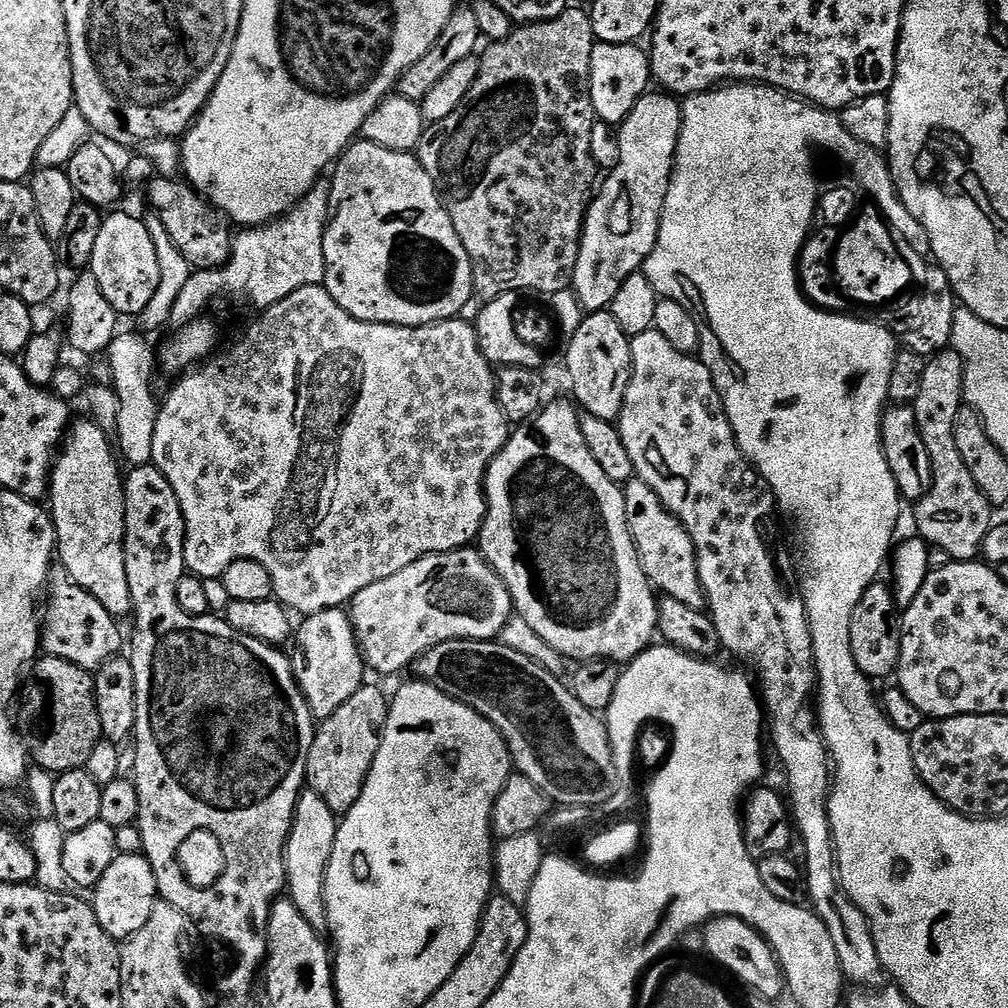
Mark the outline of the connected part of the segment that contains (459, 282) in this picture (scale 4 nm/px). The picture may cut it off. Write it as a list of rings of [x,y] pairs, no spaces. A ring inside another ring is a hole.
[[[363,138],[348,145],[334,165],[330,176],[330,202],[328,203],[328,221],[324,227],[322,238],[322,254],[324,255],[324,282],[322,287],[338,302],[346,314],[358,318],[362,322],[375,324],[393,324],[403,328],[421,328],[427,324],[437,324],[443,320],[457,319],[463,313],[464,305],[473,299],[472,263],[470,254],[466,254],[466,246],[462,246],[462,238],[454,230],[454,222],[450,222],[450,214],[440,201],[430,174],[420,165],[413,153],[386,150],[386,146],[378,146]]]

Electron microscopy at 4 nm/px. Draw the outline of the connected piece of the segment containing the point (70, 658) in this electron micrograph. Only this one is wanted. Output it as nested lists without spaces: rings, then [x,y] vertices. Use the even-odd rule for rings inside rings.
[[[62,566],[53,567],[46,589],[46,601],[48,605],[42,608],[42,648],[49,656],[57,656],[66,662],[74,662],[74,666],[82,666],[82,670],[95,673],[107,660],[113,660],[121,655],[120,628],[117,617],[110,615],[106,606],[94,598],[82,586],[78,586],[68,577],[68,571]]]

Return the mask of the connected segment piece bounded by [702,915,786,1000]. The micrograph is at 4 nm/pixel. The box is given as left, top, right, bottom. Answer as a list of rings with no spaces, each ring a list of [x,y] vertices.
[[[713,916],[703,925],[704,952],[712,955],[728,972],[733,972],[748,988],[753,988],[760,996],[776,1000],[786,992],[786,985],[776,960],[776,953],[756,929],[751,928],[745,920],[733,916]]]

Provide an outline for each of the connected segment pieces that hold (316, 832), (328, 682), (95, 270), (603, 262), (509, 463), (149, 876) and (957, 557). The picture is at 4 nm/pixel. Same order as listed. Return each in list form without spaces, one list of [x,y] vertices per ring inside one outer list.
[[[310,790],[301,792],[288,841],[284,847],[284,869],[286,870],[286,896],[298,906],[298,914],[314,926],[314,930],[323,933],[328,926],[328,915],[324,905],[324,875],[330,866],[334,854],[338,817],[336,813]]]
[[[327,608],[304,616],[301,621],[298,624],[298,640],[300,636],[304,668],[295,669],[296,681],[300,684],[313,717],[322,721],[330,718],[330,714],[334,714],[342,702],[347,702],[358,689],[364,687],[364,655],[360,652],[360,643],[356,641],[352,617],[344,608]]]
[[[113,211],[113,216],[105,215],[100,222],[98,230],[98,242],[94,245],[94,254],[90,270],[94,278],[98,278],[98,286],[102,294],[106,294],[106,302],[114,306],[114,310],[120,313],[121,317],[139,317],[146,306],[150,306],[150,298],[154,298],[154,290],[158,290],[160,275],[158,274],[158,250],[154,250],[154,238],[150,238],[150,230],[146,230],[143,219],[138,215],[131,216],[128,212]]]
[[[649,90],[642,98],[638,98],[634,110],[630,110],[623,124],[619,125],[620,153],[616,156],[612,173],[605,178],[604,185],[602,180],[589,203],[588,215],[584,218],[584,231],[580,233],[578,262],[574,266],[571,291],[576,293],[585,313],[605,311],[614,302],[614,294],[618,294],[622,282],[641,271],[644,261],[654,250],[664,199],[672,181],[672,166],[676,162],[681,107],[681,101],[677,97],[663,90]]]
[[[556,400],[553,404],[545,403],[530,422],[519,425],[509,435],[506,446],[490,462],[488,472],[484,475],[484,497],[488,509],[480,527],[478,551],[488,561],[489,566],[499,574],[502,582],[506,582],[515,615],[522,617],[534,629],[534,634],[542,638],[542,642],[554,646],[554,650],[558,650],[560,656],[569,661],[576,660],[575,662],[585,660],[627,662],[639,656],[657,639],[658,596],[642,570],[634,538],[630,538],[630,530],[626,526],[624,489],[621,485],[610,482],[610,478],[606,478],[602,466],[598,466],[597,460],[594,459],[594,454],[590,454],[590,450],[586,447],[586,438],[582,438],[577,409],[569,404],[564,400]]]
[[[118,854],[114,862],[110,862],[106,874],[102,874],[97,882],[90,903],[98,918],[98,926],[102,926],[102,930],[106,930],[113,940],[123,942],[138,934],[138,930],[150,922],[150,914],[154,914],[157,899],[154,870],[148,859],[142,854]]]
[[[954,350],[936,353],[924,365],[922,390],[915,402],[918,430],[930,454],[932,485],[921,500],[915,501],[916,528],[919,539],[933,549],[941,548],[945,557],[956,562],[972,562],[981,555],[986,534],[994,523],[994,505],[978,490],[978,482],[966,470],[958,445],[954,443],[954,418],[965,403],[964,363]]]

